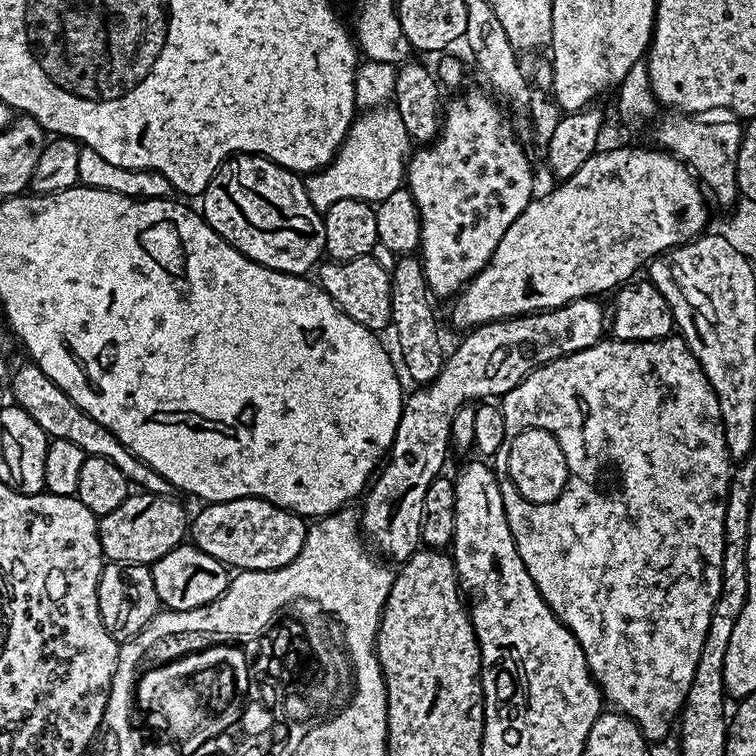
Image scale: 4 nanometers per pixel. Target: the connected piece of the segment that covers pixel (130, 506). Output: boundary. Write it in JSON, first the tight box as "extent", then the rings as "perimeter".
{"extent":[99,490,190,565],"perimeter":[[[143,490],[129,494],[117,509],[99,517],[100,545],[104,551],[105,561],[113,564],[144,564],[152,565],[158,558],[170,554],[178,545],[185,543],[190,532],[190,516],[171,495],[159,496]]]}

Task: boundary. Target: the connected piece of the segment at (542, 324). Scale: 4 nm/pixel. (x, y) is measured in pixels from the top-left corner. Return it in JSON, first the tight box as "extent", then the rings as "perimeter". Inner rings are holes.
{"extent":[358,296,606,562],"perimeter":[[[583,296],[581,300],[572,300],[569,304],[549,308],[543,312],[530,312],[526,316],[511,316],[508,320],[492,320],[488,324],[477,324],[469,331],[472,333],[453,352],[451,349],[447,353],[438,378],[412,390],[416,392],[407,393],[396,437],[386,457],[386,463],[371,481],[363,497],[364,509],[359,509],[358,512],[360,527],[366,533],[370,544],[372,539],[371,547],[377,553],[380,551],[382,555],[389,556],[384,557],[389,561],[403,562],[409,560],[421,547],[423,500],[431,483],[445,471],[444,463],[448,460],[452,439],[452,419],[454,414],[458,414],[461,406],[484,402],[489,398],[502,398],[507,392],[514,390],[514,386],[521,384],[535,368],[599,344],[606,336],[606,308],[598,301],[599,299]]]}

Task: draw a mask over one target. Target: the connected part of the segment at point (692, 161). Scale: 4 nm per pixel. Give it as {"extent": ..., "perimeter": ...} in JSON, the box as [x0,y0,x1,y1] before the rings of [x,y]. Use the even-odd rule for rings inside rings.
{"extent":[652,110,744,206],"perimeter":[[[675,110],[665,111],[663,115],[661,115],[659,119],[655,121],[654,127],[652,128],[652,129],[656,128],[653,130],[652,136],[654,139],[657,140],[653,141],[655,141],[655,143],[659,145],[661,149],[663,149],[663,151],[671,152],[672,155],[678,157],[678,159],[680,159],[681,162],[687,164],[688,167],[692,169],[696,179],[700,181],[701,185],[703,185],[703,187],[707,189],[709,193],[711,193],[710,191],[712,191],[713,194],[716,195],[717,202],[720,204],[727,204],[728,206],[731,205],[733,201],[737,199],[738,196],[738,189],[736,187],[736,159],[738,158],[738,150],[740,149],[740,143],[742,143],[744,140],[744,128],[742,127],[741,121],[736,118],[728,118],[732,120],[708,120],[708,119],[712,118],[705,118],[703,115],[700,114],[681,114]]]}

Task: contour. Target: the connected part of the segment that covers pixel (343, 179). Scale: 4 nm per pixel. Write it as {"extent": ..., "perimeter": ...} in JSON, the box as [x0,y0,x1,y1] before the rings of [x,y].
{"extent":[322,106,410,204],"perimeter":[[[381,106],[361,111],[348,127],[348,134],[344,138],[336,156],[323,169],[322,175],[328,180],[340,180],[339,199],[360,200],[377,204],[385,200],[387,195],[403,185],[406,178],[406,159],[410,154],[410,137],[398,110],[394,106]]]}

